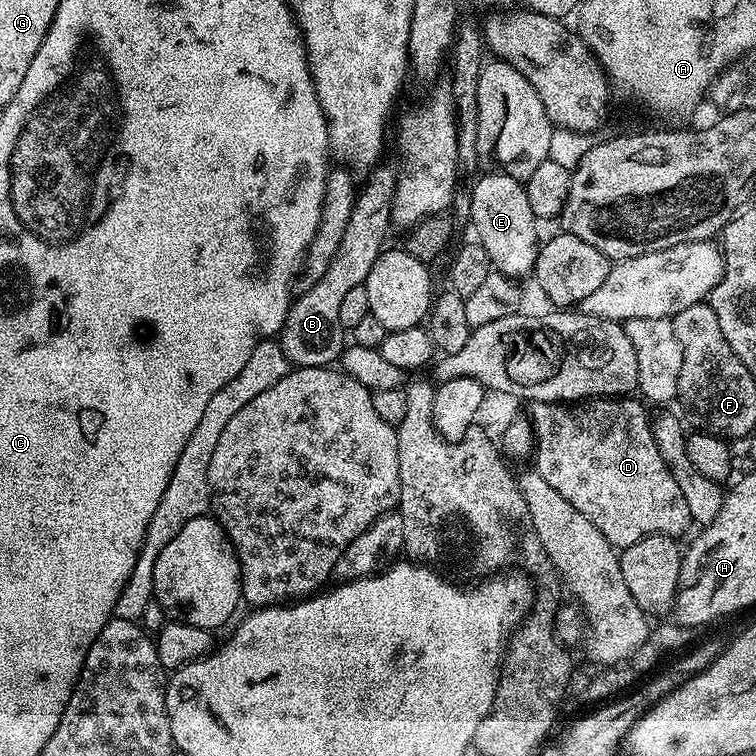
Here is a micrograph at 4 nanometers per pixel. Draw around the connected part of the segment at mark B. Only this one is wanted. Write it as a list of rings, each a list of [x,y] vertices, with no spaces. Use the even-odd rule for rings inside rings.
[[[380,162],[371,169],[368,185],[359,189],[354,210],[342,246],[330,266],[310,290],[293,299],[286,314],[284,327],[278,333],[278,343],[291,365],[297,368],[322,368],[339,361],[346,347],[346,328],[339,320],[339,307],[345,295],[355,284],[363,284],[380,253],[385,251],[384,239],[393,227],[392,203],[396,193],[397,169]],[[345,336],[345,340],[344,340]]]

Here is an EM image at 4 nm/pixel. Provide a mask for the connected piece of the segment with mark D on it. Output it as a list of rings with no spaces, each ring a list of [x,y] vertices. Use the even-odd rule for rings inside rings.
[[[585,398],[579,402],[561,402],[547,404],[535,402],[531,405],[530,431],[534,441],[534,470],[570,506],[582,510],[598,530],[612,544],[616,540],[628,540],[631,544],[638,542],[647,533],[680,538],[692,519],[686,498],[674,482],[674,474],[658,454],[654,434],[652,433],[652,416],[645,401],[640,398]]]

